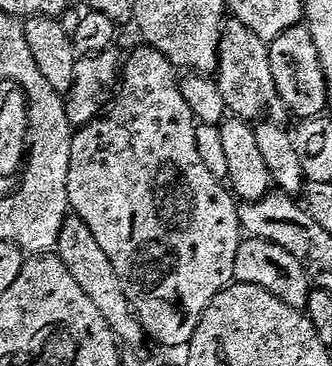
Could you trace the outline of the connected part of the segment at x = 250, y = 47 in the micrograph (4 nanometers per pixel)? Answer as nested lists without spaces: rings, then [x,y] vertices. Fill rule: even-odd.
[[[225,17],[224,25],[220,28],[214,79],[225,101],[225,111],[229,115],[245,120],[267,120],[279,124],[289,121],[290,115],[282,104],[282,96],[278,96],[278,88],[270,72],[268,43],[254,36],[254,32],[250,32],[250,28],[242,24],[242,20]]]

